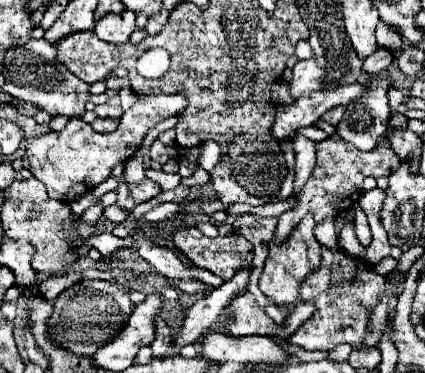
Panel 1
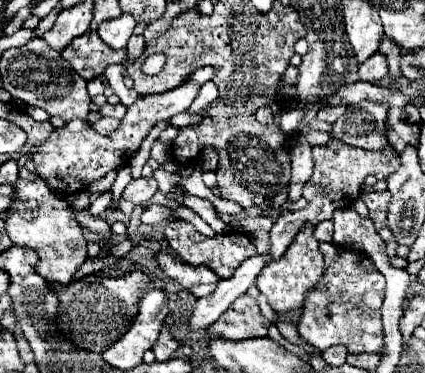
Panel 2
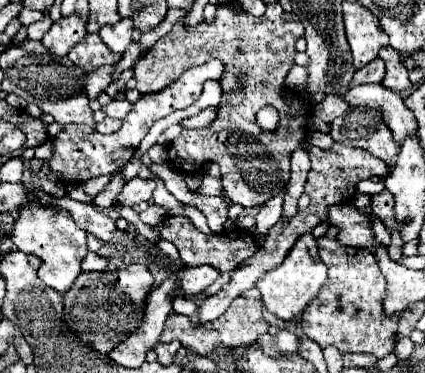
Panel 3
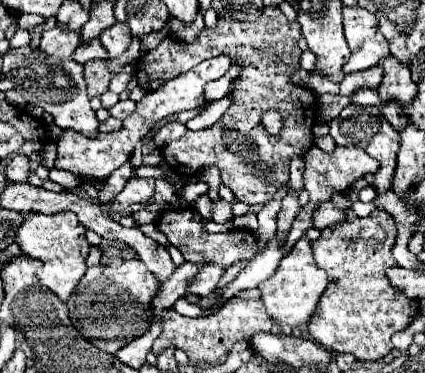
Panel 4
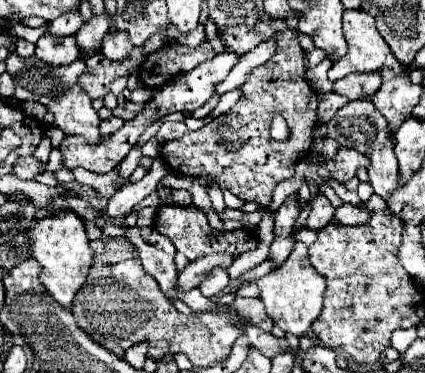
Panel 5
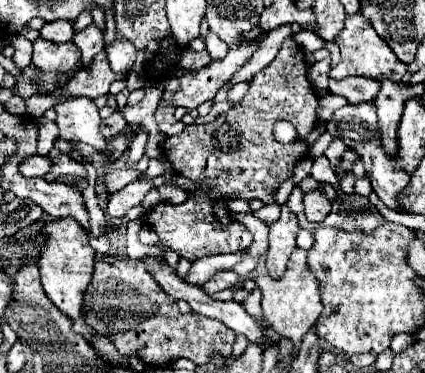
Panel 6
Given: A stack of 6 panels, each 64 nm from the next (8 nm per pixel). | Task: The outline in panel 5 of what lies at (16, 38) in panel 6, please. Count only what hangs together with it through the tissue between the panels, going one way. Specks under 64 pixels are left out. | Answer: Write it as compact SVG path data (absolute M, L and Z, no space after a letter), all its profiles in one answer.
M14 36L14 40L17 43L16 51L19 56L22 56L22 58L29 58L34 55L36 44L28 42L19 36Z

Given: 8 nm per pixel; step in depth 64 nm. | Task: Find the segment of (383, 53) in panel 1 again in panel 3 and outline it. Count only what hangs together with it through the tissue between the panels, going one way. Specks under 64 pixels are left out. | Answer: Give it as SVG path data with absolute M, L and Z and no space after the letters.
M378 56L376 60L372 60L372 64L366 64L354 74L352 84L378 84L384 80L384 74L386 74L384 60Z

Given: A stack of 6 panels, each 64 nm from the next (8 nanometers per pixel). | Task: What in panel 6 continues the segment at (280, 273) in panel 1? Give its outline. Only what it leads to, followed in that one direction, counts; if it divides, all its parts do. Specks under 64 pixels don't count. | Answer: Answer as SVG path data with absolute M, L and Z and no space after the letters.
M296 248L292 252L282 278L270 278L266 274L266 276L258 276L256 284L262 290L262 312L268 318L270 328L280 332L284 338L290 338L298 350L302 336L316 324L316 320L322 312L320 282L316 280L316 276L310 272L310 268L306 264L306 250Z

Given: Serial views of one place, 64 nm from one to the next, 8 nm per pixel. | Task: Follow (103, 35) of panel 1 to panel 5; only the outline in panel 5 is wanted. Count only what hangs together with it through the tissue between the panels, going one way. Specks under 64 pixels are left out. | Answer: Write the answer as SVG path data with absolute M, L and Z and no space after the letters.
M114 32L114 34L106 34L102 38L102 54L108 58L108 60L124 60L130 56L134 44L130 42L130 36L128 32Z

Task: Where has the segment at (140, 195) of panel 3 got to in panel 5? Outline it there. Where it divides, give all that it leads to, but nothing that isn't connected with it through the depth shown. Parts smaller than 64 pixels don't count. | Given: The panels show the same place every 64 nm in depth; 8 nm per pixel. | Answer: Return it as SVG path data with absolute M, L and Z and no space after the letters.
M156 158L158 162L154 162L152 170L138 182L128 182L124 184L110 200L108 200L108 208L106 214L112 218L122 218L126 214L130 214L130 210L142 202L146 196L150 196L152 192L156 192L158 182L170 172L168 164L164 164L162 158Z

